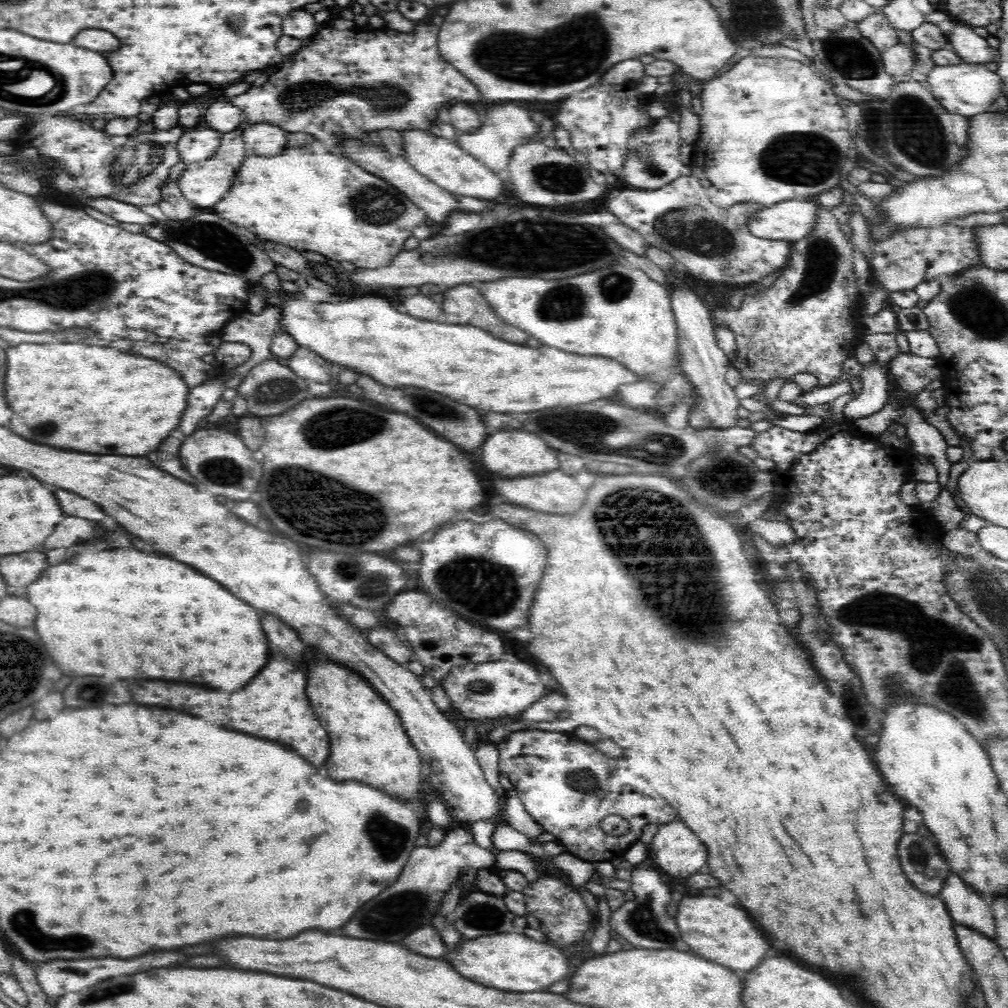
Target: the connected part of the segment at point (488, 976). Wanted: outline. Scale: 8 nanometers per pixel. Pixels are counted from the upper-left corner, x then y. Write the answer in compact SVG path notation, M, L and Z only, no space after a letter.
M504 932L464 939L457 949L448 952L444 960L452 964L452 968L460 976L482 986L492 986L506 992L538 992L570 974L570 958L566 958L562 950L556 950L542 942L534 942L534 939L522 934L524 933Z

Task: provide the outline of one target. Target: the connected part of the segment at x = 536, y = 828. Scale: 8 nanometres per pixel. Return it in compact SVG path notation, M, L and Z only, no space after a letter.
M505 789L505 819L516 830L528 837L532 843L539 843L537 838L544 832L543 828L527 813L518 793L512 789Z

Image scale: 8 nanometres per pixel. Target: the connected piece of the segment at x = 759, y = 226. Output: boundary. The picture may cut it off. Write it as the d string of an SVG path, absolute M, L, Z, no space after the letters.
M792 199L763 206L752 218L746 218L748 229L758 238L786 240L790 243L806 238L818 218L818 205L806 199Z

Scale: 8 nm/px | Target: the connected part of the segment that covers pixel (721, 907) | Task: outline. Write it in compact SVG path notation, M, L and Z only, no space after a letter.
M714 896L684 898L678 904L675 921L682 934L682 940L694 950L694 954L710 962L722 964L730 970L752 970L762 962L762 958L770 948L744 910L730 906L728 902Z

